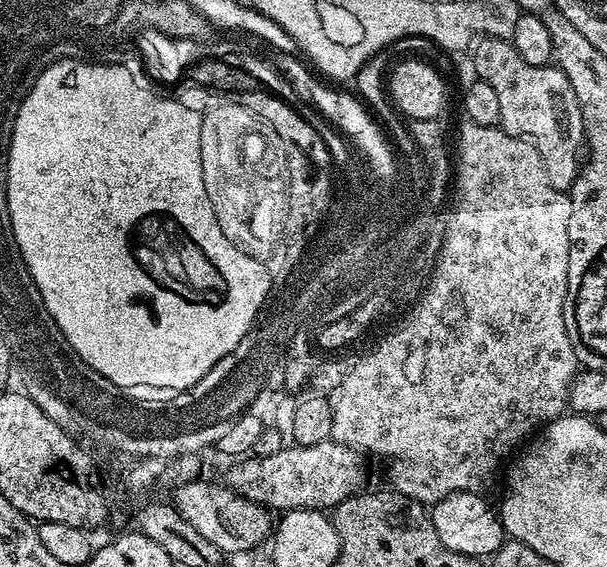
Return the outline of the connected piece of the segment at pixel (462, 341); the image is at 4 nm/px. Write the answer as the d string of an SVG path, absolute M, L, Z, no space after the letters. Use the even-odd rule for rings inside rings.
M468 121L462 122L462 124L461 136L457 139L457 151L455 147L455 183L457 179L457 196L452 200L457 208L457 213L454 214L452 224L448 226L448 242L444 243L445 252L441 256L441 264L437 269L437 279L434 280L432 286L428 286L431 294L426 296L421 308L413 311L412 318L408 319L408 322L405 323L405 326L401 327L401 330L396 330L393 337L389 338L388 342L376 354L373 354L372 358L367 358L364 362L360 362L349 376L344 378L343 383L335 390L335 394L331 399L333 405L333 420L331 421L332 442L342 443L344 447L350 447L362 453L368 453L370 451L371 454L378 455L381 459L398 459L401 463L397 463L393 467L394 479L393 483L391 483L392 490L396 491L399 495L404 495L406 499L422 505L435 504L443 497L447 497L451 493L459 493L460 491L484 492L486 490L484 487L489 487L496 481L497 474L501 471L501 466L505 462L507 462L506 464L510 462L509 454L520 445L521 439L527 438L533 430L536 432L538 429L544 428L546 423L552 423L553 420L559 419L562 415L566 414L567 408L569 407L569 387L579 374L579 364L575 357L575 349L571 349L569 338L565 332L565 298L567 297L567 265L569 264L569 234L567 233L567 225L571 221L571 201L569 200L568 194L559 189L555 189L555 185L551 185L551 181L547 181L547 169L543 169L543 161L535 149L535 145L531 145L519 137L511 137L506 131L502 131L500 126L488 127L487 125L479 125L478 123L470 123ZM477 311L509 311L509 317L507 317L509 323L503 325L503 327L491 325L491 329L485 331L479 325Z

